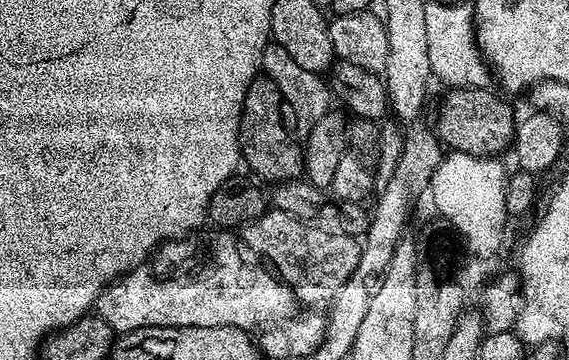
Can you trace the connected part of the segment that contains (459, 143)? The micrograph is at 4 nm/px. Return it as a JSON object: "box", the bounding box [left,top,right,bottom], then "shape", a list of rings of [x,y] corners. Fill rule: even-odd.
{"box":[433,88,517,157],"shape":[[[448,88],[447,94],[443,97],[443,102],[439,105],[439,110],[435,113],[435,125],[433,124],[433,132],[440,142],[450,152],[464,153],[465,155],[473,155],[474,157],[494,157],[500,156],[499,152],[503,148],[505,150],[512,144],[517,124],[517,116],[498,97],[495,93],[490,93],[490,88]]]}

